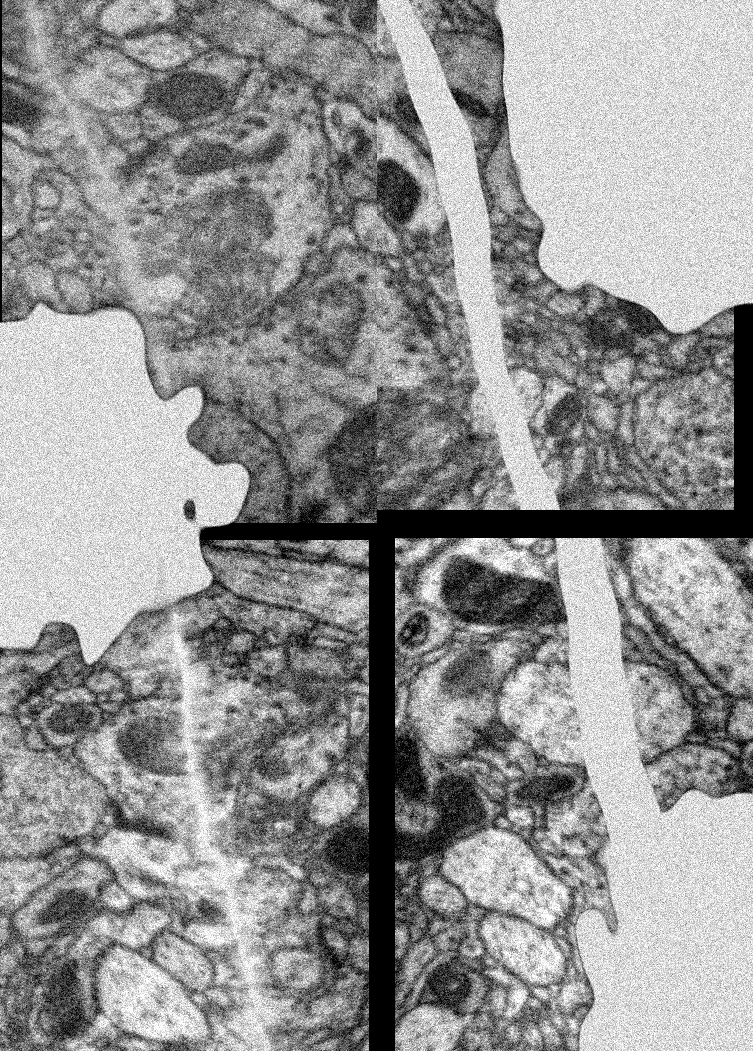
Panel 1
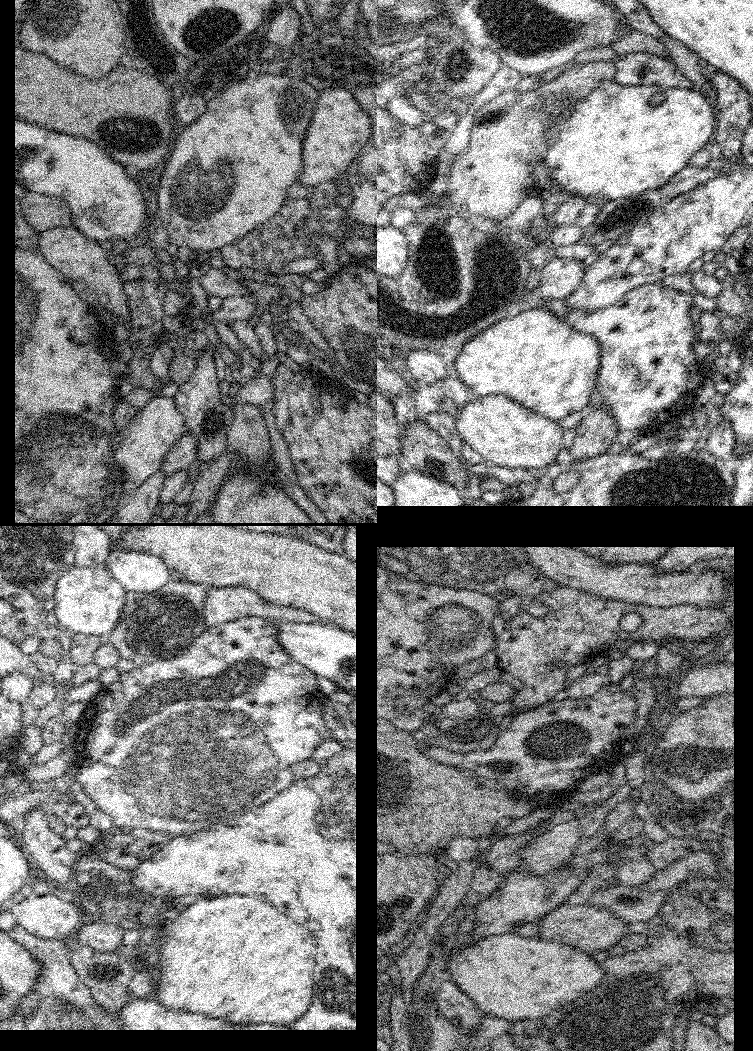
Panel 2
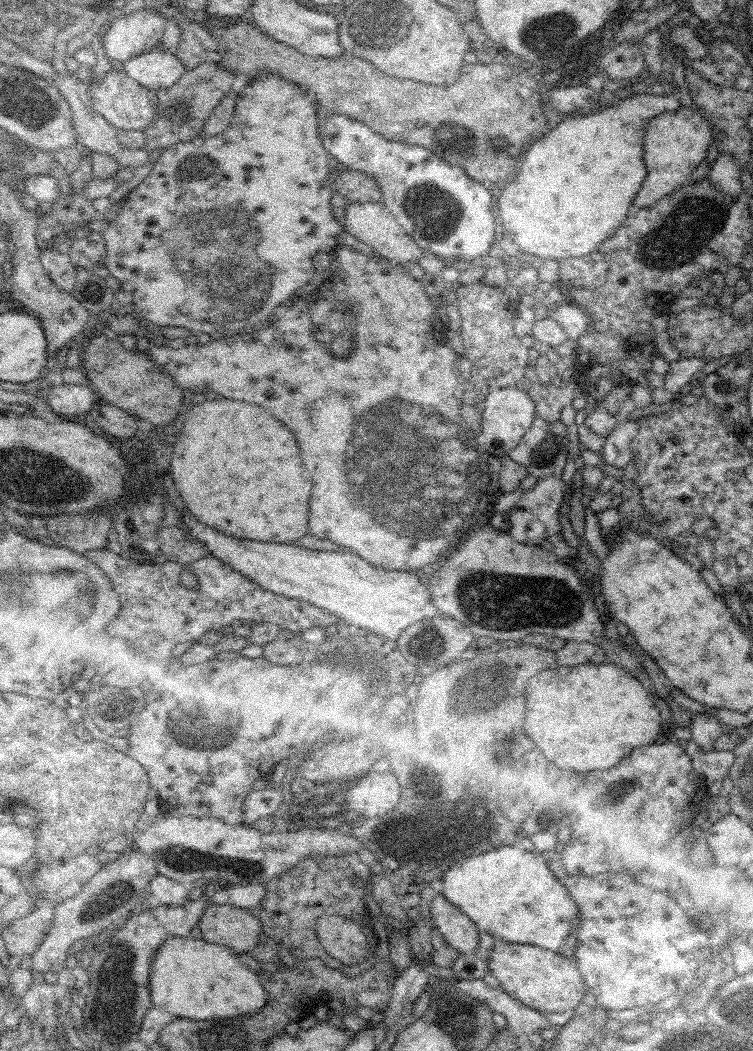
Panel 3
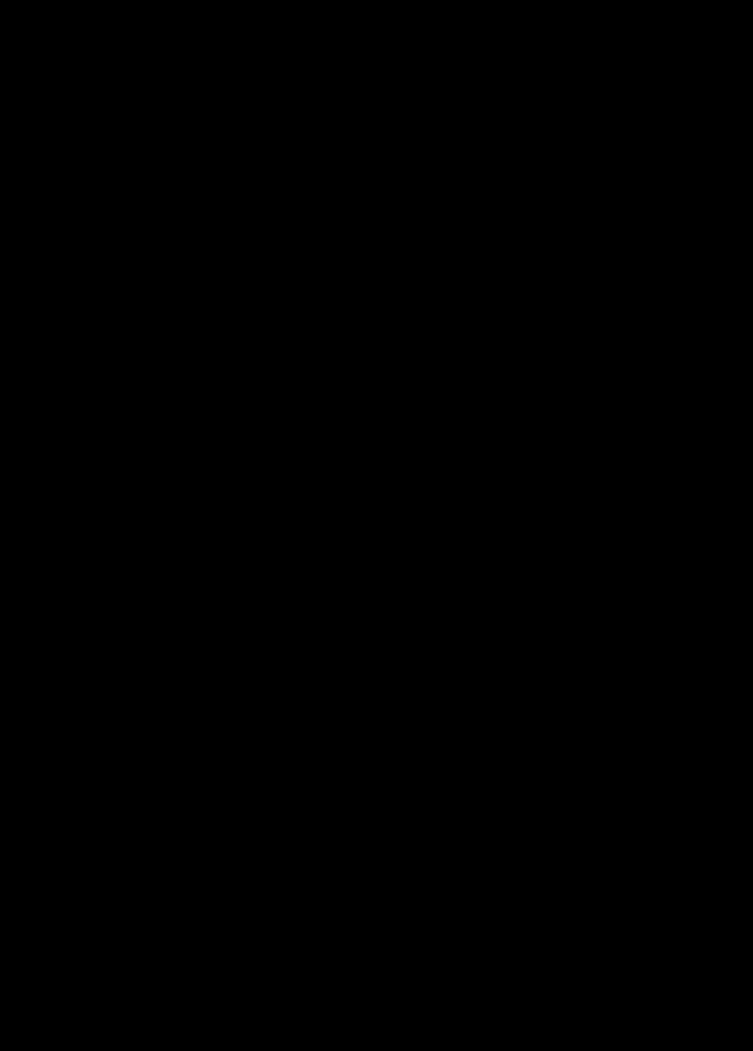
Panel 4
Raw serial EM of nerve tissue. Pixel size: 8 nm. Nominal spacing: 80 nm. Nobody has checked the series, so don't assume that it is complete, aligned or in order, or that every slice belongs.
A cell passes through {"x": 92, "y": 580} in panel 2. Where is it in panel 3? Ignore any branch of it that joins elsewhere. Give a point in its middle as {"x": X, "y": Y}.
{"x": 119, "y": 99}

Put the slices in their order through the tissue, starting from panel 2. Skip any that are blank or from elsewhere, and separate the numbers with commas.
2, 1, 3

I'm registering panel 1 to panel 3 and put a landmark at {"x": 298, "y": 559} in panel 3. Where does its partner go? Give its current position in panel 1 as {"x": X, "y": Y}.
{"x": 273, "y": 568}

